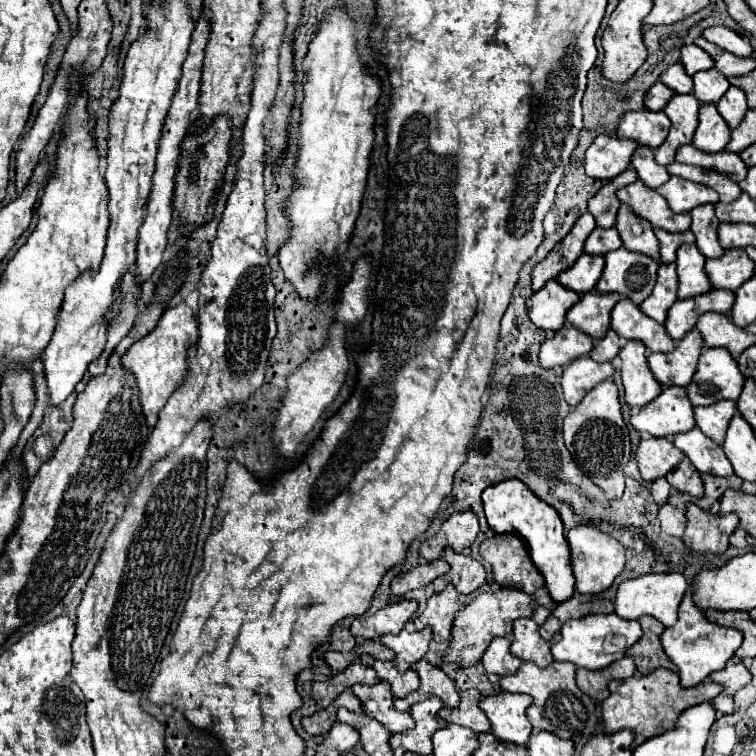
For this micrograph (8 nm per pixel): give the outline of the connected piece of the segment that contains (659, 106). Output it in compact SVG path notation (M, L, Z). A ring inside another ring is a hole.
M655 82L651 88L649 88L649 92L645 94L645 106L649 108L649 110L663 110L665 108L665 104L671 100L671 96L673 96L675 92L673 90L669 90L665 84L661 84L661 82Z

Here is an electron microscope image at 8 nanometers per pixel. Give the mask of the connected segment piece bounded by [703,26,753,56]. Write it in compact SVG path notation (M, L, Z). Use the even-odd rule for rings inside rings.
M713 26L709 30L705 30L703 38L707 38L709 42L725 48L727 52L733 52L735 56L751 56L751 44L749 38L733 32L731 28L723 28L723 26Z

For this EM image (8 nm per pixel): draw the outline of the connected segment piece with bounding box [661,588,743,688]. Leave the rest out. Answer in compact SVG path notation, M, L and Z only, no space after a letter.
M691 588L685 592L681 606L679 606L679 620L675 626L665 628L661 634L661 644L667 652L667 656L679 666L679 678L681 686L689 688L699 682L703 682L711 672L717 672L725 666L725 662L735 654L735 650L741 646L741 632L737 628L725 628L719 624L713 624L705 618L705 614L693 604Z

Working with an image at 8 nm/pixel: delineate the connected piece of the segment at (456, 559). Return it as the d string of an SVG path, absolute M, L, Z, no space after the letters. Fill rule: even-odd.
M445 550L443 558L449 562L449 582L461 592L461 594L471 594L475 592L483 582L485 582L485 568L471 556L457 554L453 550Z

